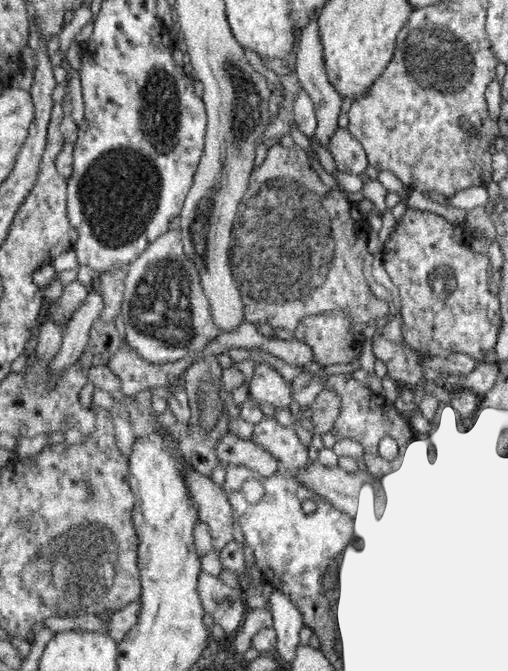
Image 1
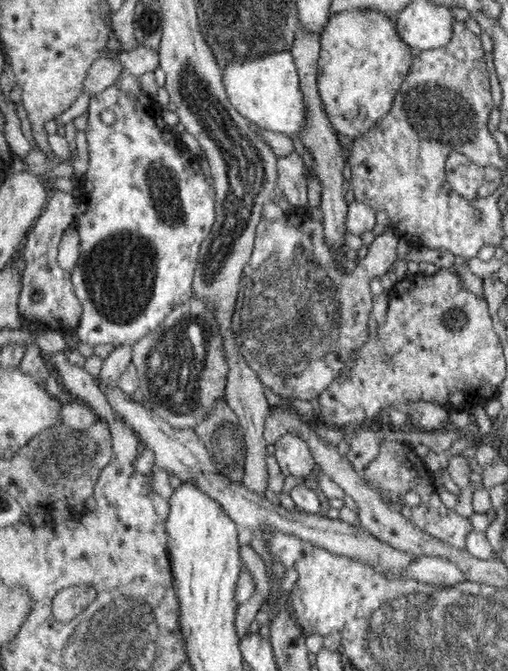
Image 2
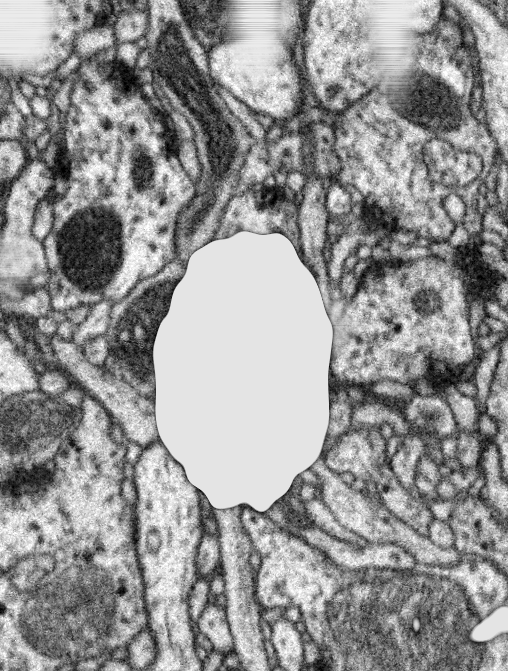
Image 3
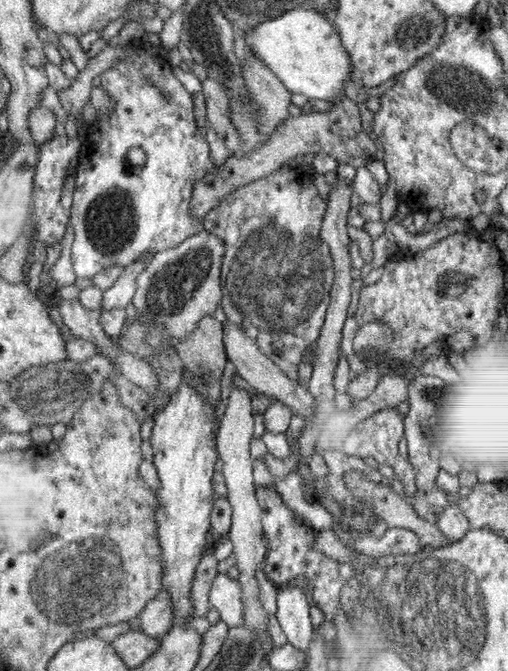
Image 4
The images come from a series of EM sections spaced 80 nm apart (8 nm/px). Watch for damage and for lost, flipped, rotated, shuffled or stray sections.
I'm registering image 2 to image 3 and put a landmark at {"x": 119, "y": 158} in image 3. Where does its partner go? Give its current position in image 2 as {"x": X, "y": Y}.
{"x": 143, "y": 187}

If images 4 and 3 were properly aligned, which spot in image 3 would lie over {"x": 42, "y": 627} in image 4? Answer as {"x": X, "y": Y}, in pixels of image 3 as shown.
{"x": 36, "y": 659}

